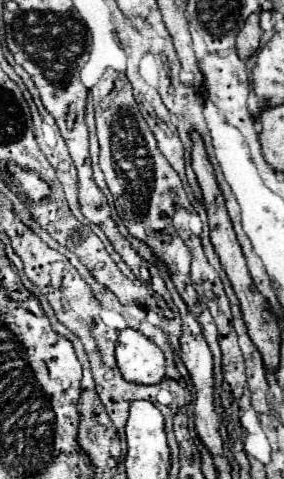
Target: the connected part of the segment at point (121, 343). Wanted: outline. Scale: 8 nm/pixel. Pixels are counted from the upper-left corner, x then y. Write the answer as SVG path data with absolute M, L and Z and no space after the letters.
M122 329L116 341L116 361L126 381L154 385L164 377L164 355L158 345L136 329Z

